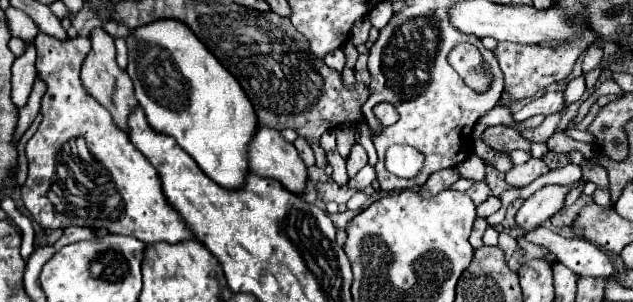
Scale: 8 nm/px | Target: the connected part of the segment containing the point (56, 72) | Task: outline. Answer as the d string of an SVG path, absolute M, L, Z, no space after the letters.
M38 33L36 37L36 69L38 75L46 81L48 89L42 97L42 123L38 131L26 145L26 155L30 161L28 181L22 187L22 201L30 215L40 223L42 229L64 229L68 225L80 225L90 229L108 229L118 235L132 235L146 245L152 243L180 243L196 239L190 227L182 221L178 211L168 205L166 195L162 193L162 181L158 179L158 171L150 165L150 161L132 145L128 135L120 131L108 109L104 109L82 85L80 67L86 55L90 53L90 41L86 37L56 41L46 33Z

